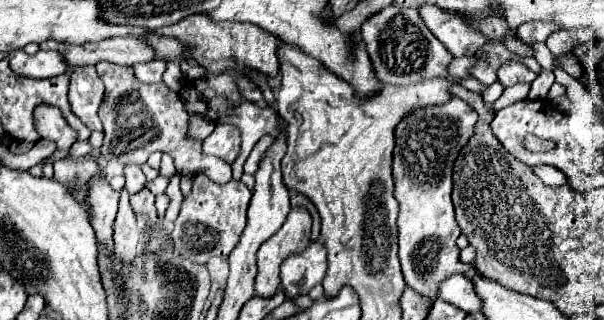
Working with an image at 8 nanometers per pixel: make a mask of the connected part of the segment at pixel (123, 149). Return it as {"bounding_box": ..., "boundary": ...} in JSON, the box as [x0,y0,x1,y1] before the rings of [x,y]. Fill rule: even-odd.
{"bounding_box":[96,62,232,184],"boundary":[[[98,62],[96,70],[106,84],[106,96],[100,104],[100,120],[104,124],[104,144],[100,150],[106,160],[142,166],[152,152],[160,150],[174,158],[176,170],[180,174],[206,174],[216,184],[226,184],[232,178],[232,168],[224,160],[204,158],[200,150],[202,142],[192,142],[186,138],[190,116],[186,114],[180,96],[172,92],[164,82],[140,82],[136,80],[132,68],[110,62]]]}

